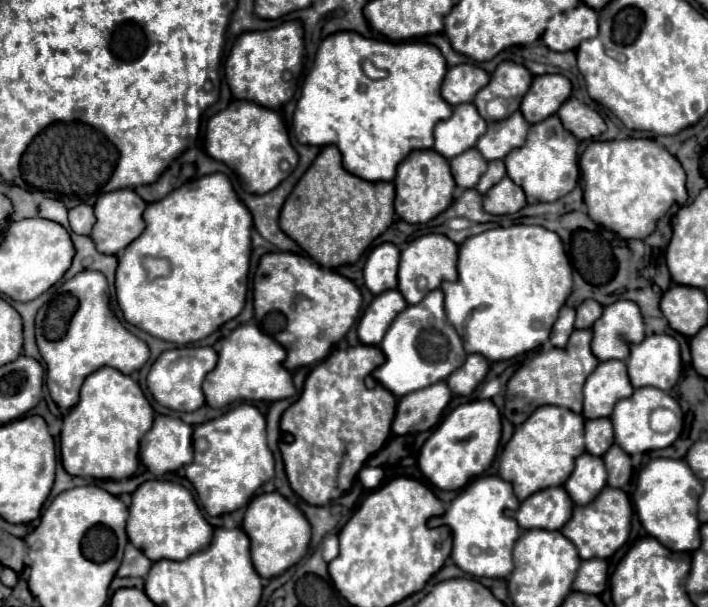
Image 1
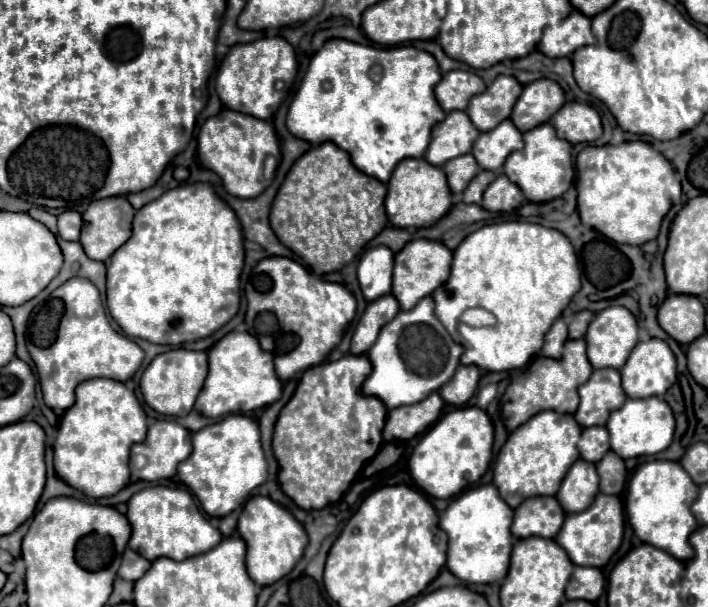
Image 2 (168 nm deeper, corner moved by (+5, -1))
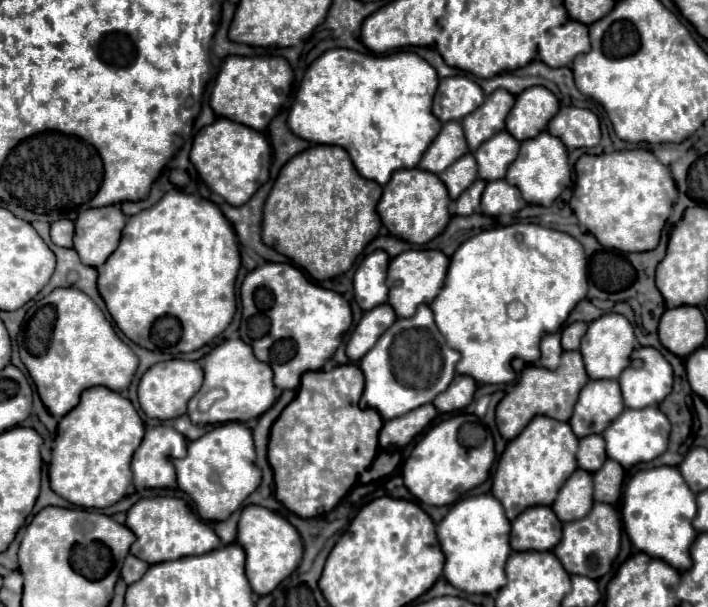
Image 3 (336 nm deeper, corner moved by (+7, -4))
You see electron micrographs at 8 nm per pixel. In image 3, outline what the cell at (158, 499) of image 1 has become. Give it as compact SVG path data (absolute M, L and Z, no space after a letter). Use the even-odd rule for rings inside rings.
M156 495L156 497L144 497L136 501L128 509L126 527L136 535L130 553L150 565L180 559L186 555L202 555L222 545L218 535L202 519L198 519L192 513L192 509L186 505L186 501L180 497Z

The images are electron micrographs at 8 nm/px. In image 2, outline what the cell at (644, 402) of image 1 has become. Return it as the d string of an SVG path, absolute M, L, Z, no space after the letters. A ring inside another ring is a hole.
M628 398L620 410L614 410L610 414L610 420L606 424L610 432L610 450L620 454L620 458L638 458L638 456L650 456L666 450L672 442L674 434L674 414L670 406L658 398Z

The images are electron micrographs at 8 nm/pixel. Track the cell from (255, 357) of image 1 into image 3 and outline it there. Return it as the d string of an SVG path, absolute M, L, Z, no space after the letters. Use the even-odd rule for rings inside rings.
M228 339L220 343L206 357L202 357L200 363L204 367L204 385L188 403L188 415L192 423L212 425L212 423L228 423L228 421L248 421L248 419L260 417L266 409L270 409L270 405L274 405L278 391L272 383L272 369L270 365L260 363L254 357L254 351L250 349L250 345L246 345L242 339ZM212 389L222 389L224 397L212 403L208 411L200 411L198 407L200 399Z

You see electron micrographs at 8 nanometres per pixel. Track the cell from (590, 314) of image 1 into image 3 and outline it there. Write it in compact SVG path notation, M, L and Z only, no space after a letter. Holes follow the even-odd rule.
M576 321L576 323L566 325L566 327L562 329L562 347L564 347L566 351L578 349L580 339L582 339L582 333L586 333L586 327L588 327L588 325L582 323L582 321Z

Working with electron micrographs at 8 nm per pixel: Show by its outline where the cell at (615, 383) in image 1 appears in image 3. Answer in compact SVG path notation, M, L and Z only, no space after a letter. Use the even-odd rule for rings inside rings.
M590 379L578 397L570 427L576 437L586 437L590 433L602 433L618 413L622 413L624 401L614 379Z

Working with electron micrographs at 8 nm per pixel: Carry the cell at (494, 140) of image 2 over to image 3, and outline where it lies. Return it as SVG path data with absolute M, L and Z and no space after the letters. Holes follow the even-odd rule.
M506 129L484 141L474 151L478 163L478 177L482 177L484 181L502 179L506 175L510 161L514 161L514 157L518 155L518 149L520 143L514 137L510 137Z

